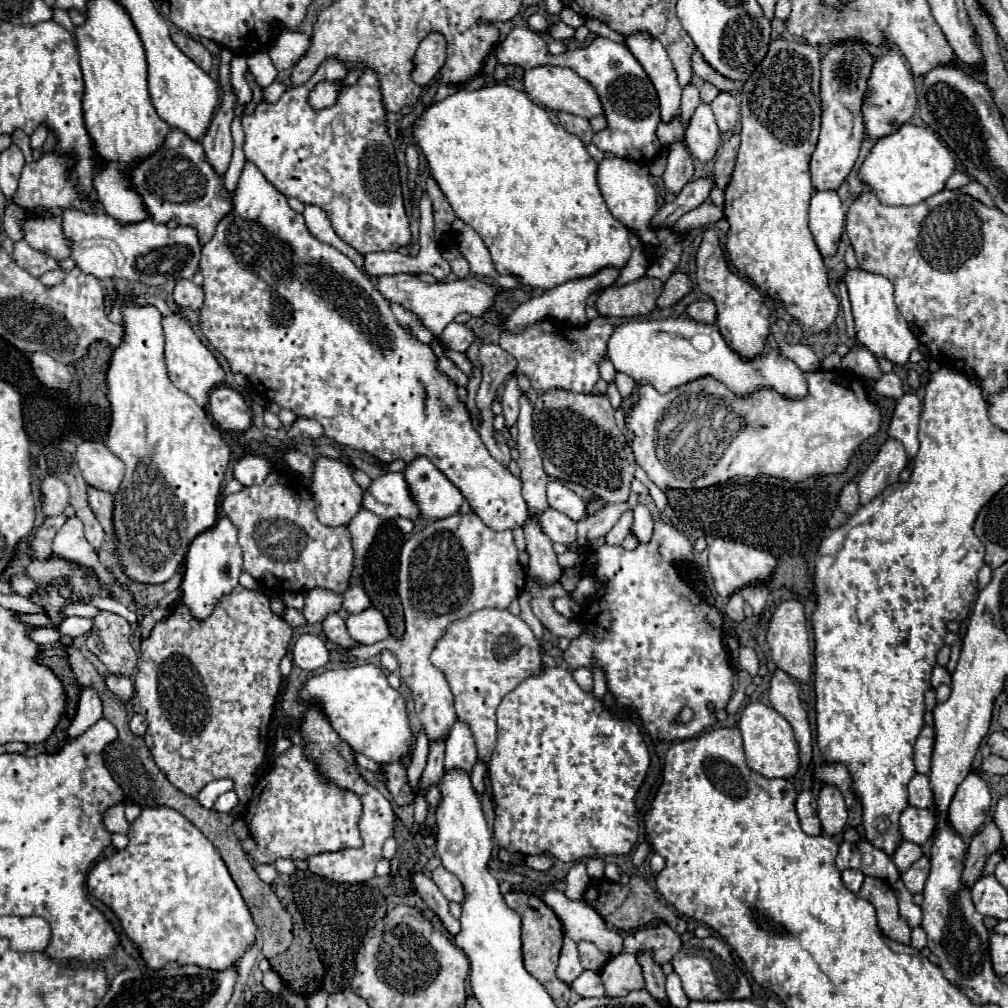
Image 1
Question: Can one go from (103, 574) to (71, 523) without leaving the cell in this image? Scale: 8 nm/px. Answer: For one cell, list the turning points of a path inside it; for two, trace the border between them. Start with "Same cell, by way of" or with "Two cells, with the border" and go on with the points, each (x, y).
Same cell, by way of (83, 554)

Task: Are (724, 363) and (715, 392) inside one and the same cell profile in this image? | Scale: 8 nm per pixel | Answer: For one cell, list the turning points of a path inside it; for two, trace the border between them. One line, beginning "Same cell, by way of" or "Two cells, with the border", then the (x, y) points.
Two cells, with the border (676, 388), (688, 384), (688, 382), (704, 378), (704, 376), (711, 376), (713, 379), (724, 384), (736, 396), (748, 397), (757, 392)

